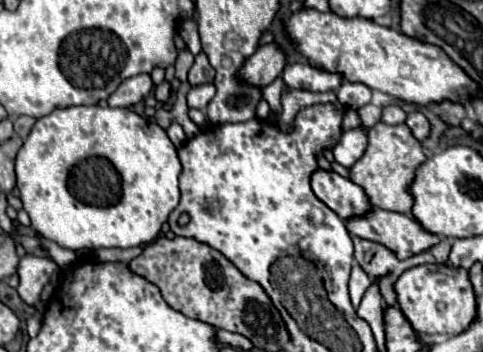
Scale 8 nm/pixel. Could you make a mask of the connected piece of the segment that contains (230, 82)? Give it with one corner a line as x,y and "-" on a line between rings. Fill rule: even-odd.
219,78
215,82
217,94
209,102
207,116
213,124
245,122
255,118
257,102
261,100
261,90
255,86
241,86
235,78

